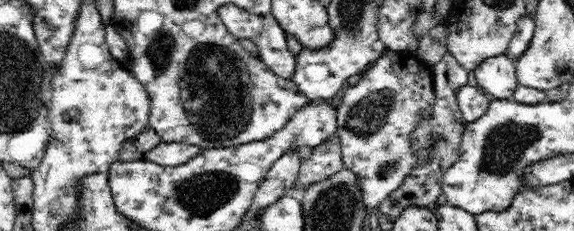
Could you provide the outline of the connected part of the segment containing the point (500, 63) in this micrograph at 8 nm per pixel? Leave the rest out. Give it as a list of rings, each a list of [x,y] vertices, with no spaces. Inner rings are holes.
[[[506,54],[484,60],[478,68],[473,69],[478,85],[498,100],[510,100],[519,84],[516,62]]]

